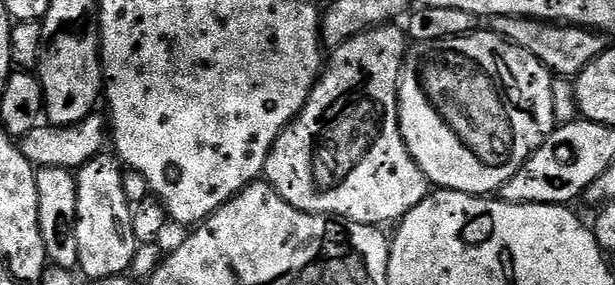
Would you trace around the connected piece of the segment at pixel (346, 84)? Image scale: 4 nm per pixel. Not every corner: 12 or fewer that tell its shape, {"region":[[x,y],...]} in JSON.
{"region":[[401,27],[333,49],[276,138],[288,206],[387,226],[428,195]]}

